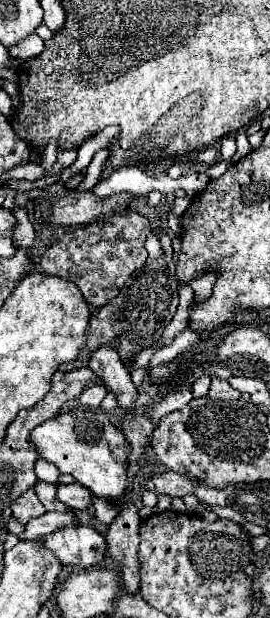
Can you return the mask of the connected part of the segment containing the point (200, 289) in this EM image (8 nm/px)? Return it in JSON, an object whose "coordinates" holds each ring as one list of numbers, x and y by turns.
{"coordinates":[[204,274,200,278,196,278,192,282,192,288,196,292,196,300,206,300,208,298,208,292,212,290,212,284,214,284,216,276,210,276,210,274]]}

